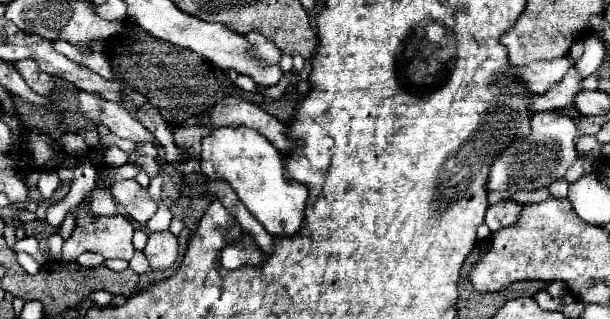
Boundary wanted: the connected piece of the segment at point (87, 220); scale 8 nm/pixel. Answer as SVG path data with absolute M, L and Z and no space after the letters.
M83 208L83 210L75 212L75 216L77 216L77 226L75 226L71 238L63 242L63 250L61 250L63 262L75 262L81 252L95 252L95 254L101 254L103 258L121 258L121 260L133 258L133 254L135 254L135 248L131 242L133 224L123 214L93 218L89 208Z

